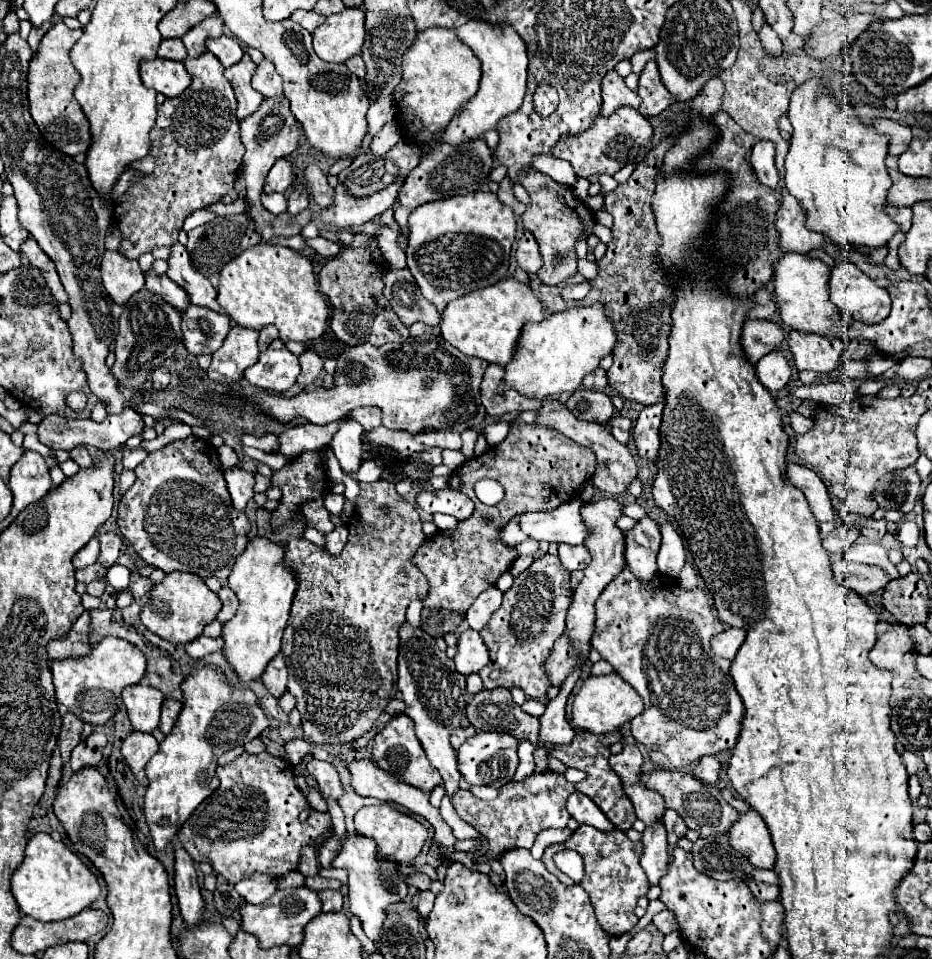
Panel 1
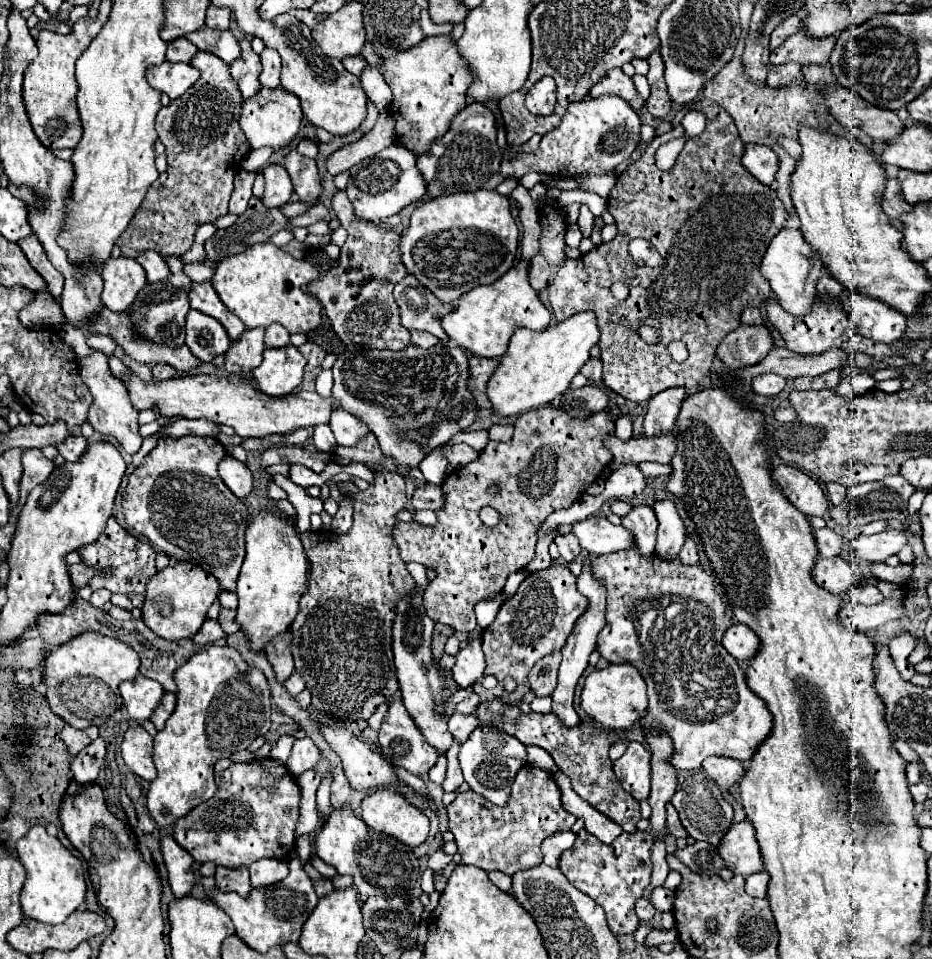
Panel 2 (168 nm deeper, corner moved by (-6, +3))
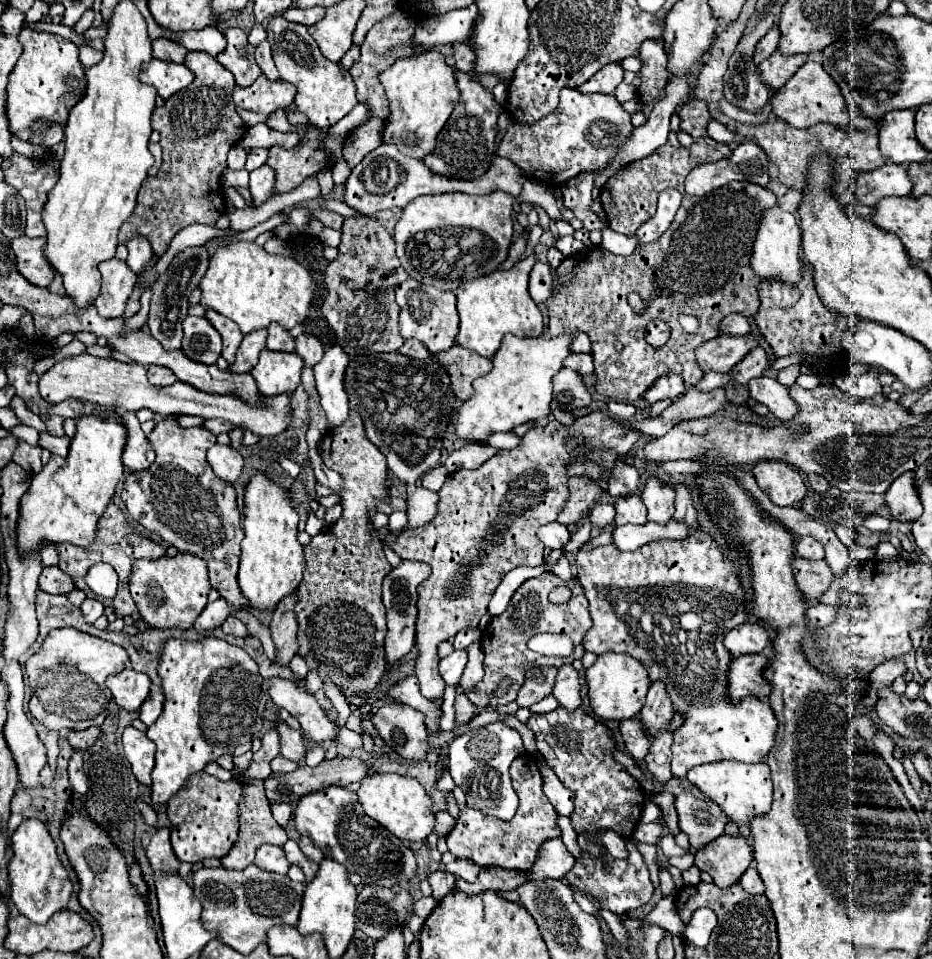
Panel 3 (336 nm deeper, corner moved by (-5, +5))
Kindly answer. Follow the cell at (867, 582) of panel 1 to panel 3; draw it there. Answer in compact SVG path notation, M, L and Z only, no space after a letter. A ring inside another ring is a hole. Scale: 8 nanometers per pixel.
M796 557L792 561L792 571L794 571L794 581L802 597L808 601L818 599L830 587L830 581L834 579L834 573L824 559L808 561L808 559Z

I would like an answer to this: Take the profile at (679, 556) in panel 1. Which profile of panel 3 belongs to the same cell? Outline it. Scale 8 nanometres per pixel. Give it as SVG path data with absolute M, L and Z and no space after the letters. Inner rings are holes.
M650 477L642 489L642 501L648 509L648 521L664 523L674 515L674 489L658 477Z

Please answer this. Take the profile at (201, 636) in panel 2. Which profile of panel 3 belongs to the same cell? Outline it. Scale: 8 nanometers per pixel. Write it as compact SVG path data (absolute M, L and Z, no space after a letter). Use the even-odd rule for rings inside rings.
M220 597L220 599L216 599L216 601L212 601L212 603L208 603L208 605L204 607L204 611L202 611L202 613L198 615L198 619L194 621L194 629L196 629L198 633L212 631L212 629L220 627L230 613L232 613L232 607Z

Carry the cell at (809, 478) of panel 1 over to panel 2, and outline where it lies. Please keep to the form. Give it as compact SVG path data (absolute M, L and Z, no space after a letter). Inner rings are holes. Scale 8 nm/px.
M779 465L773 469L773 479L783 487L787 499L807 515L827 517L829 501L821 485L807 473L791 465Z

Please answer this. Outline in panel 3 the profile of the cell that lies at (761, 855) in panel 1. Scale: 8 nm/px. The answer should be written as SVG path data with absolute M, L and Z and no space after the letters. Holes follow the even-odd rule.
M722 835L694 855L694 865L700 871L706 871L720 889L738 883L750 863L752 849L742 835Z

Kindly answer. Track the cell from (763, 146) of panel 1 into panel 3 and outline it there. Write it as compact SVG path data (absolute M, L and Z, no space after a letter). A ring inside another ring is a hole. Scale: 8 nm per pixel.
M746 141L734 149L730 159L694 167L686 177L686 193L702 197L730 181L746 181L766 187L770 181L768 167L766 153L756 143Z

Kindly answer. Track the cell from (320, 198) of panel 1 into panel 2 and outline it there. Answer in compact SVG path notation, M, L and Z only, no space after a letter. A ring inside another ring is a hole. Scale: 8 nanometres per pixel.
M337 191L333 195L331 207L349 237L341 247L339 263L331 267L323 279L309 283L309 293L323 303L335 333L345 345L353 343L369 349L393 351L405 349L411 343L411 337L399 323L399 307L393 299L395 283L407 273L399 251L401 233L379 227L373 221L357 219L345 191Z

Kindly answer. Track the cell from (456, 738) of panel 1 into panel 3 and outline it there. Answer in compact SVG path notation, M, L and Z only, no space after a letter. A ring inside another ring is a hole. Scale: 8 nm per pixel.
M456 695L454 707L456 707L456 725L464 725L464 723L468 723L474 717L476 707L468 701L466 695Z

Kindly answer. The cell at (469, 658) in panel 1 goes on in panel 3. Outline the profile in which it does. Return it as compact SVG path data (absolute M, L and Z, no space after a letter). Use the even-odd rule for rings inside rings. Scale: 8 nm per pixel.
M452 651L448 657L440 659L440 665L438 665L438 673L440 677L444 679L446 685L452 685L452 683L458 683L460 677L462 677L462 671L466 667L466 651Z

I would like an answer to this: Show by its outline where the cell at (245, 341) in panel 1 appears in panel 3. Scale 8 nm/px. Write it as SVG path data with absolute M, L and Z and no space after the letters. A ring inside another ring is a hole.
M260 329L260 331L254 331L250 335L246 335L238 347L238 353L236 353L236 361L232 363L230 371L234 373L244 373L244 371L250 371L256 363L258 363L258 355L260 351L266 347L266 331Z

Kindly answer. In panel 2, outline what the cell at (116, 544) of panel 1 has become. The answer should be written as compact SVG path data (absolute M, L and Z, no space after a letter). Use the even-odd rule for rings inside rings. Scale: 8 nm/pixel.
M111 517L107 521L107 527L105 527L105 533L91 545L85 545L85 547L79 547L77 549L81 553L81 559L83 563L89 563L93 567L97 567L97 575L95 579L91 579L89 587L91 589L109 589L111 593L123 593L131 599L133 607L143 607L145 603L145 591L147 591L147 581L157 573L155 569L155 559L157 553L151 545L131 537L117 521L115 517ZM105 569L111 569L109 573L105 573Z

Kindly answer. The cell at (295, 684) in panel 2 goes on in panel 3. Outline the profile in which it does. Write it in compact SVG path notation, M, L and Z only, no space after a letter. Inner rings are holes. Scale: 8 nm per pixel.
M294 655L294 657L292 657L290 669L292 669L292 673L294 673L296 679L304 679L306 673L308 673L308 665L306 665L304 657L300 657L300 655Z

